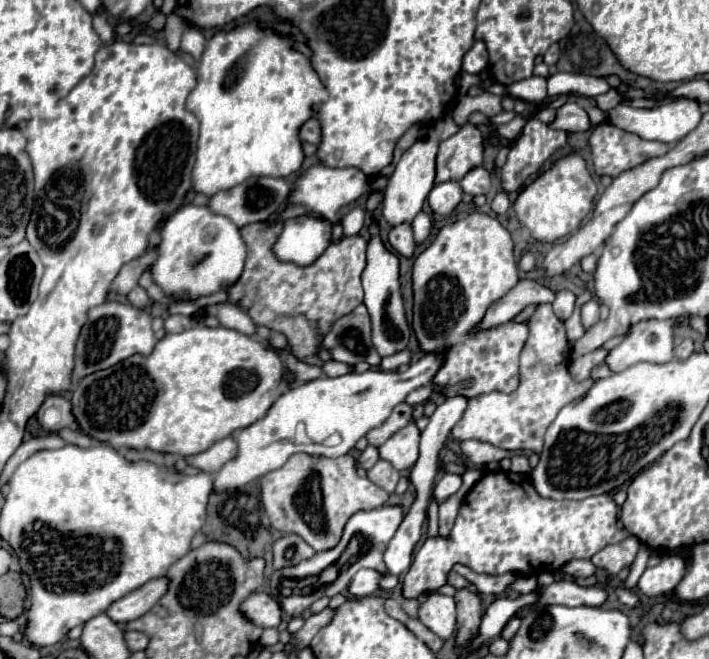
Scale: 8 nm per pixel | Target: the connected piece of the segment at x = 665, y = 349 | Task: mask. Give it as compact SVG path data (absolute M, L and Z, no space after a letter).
M670 318L670 320L642 320L638 324L632 324L632 328L624 336L624 340L608 352L606 366L612 372L622 372L638 362L656 362L658 364L658 362L672 360L674 358L674 336L672 336L674 326L678 326L678 322L674 318Z

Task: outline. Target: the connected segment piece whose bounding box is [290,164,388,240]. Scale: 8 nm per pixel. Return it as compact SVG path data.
M312 166L308 168L298 180L296 180L296 188L290 196L292 204L300 204L306 206L312 212L320 212L326 220L330 220L332 224L332 234L336 236L336 240L340 240L342 234L342 224L338 224L338 210L350 202L356 202L362 194L370 192L370 190L384 190L388 184L388 176L382 174L364 174L360 168L328 168L328 166Z

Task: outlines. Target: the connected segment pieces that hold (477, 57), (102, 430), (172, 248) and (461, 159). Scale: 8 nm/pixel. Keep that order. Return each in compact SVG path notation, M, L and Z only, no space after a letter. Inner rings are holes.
M474 42L474 46L464 54L462 58L462 70L468 74L480 74L484 70L484 66L488 66L488 52L484 48L484 42ZM484 54L486 54L486 62L484 62Z
M200 324L180 334L166 334L148 356L134 354L106 370L84 376L72 390L72 414L86 436L114 450L150 448L164 454L194 456L232 432L264 418L274 398L280 396L282 376L282 358L270 348L264 348L256 338L230 328L208 328Z
M188 204L176 210L160 228L160 254L152 266L152 278L168 294L178 294L182 300L194 300L204 294L218 292L224 284L236 282L244 270L246 244L240 230L226 216L214 214L208 206Z
M464 124L460 132L440 144L436 158L436 184L446 180L462 180L468 170L482 164L482 132Z

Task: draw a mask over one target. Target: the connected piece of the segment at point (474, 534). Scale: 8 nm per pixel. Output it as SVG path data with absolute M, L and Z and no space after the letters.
M508 470L486 472L462 502L460 512L456 516L456 524L450 532L450 538L448 540L442 540L440 536L428 538L418 548L418 552L414 554L412 568L404 578L402 592L406 598L420 598L426 590L436 590L444 586L446 574L456 562L466 564L474 572L498 574L498 576L506 572L516 572L526 576L556 572L574 558L592 558L604 546L624 540L628 532L616 526L616 516L618 516L618 506L608 494L590 496L584 500L548 500L548 498L542 498L532 488L532 480L526 474L514 474Z

